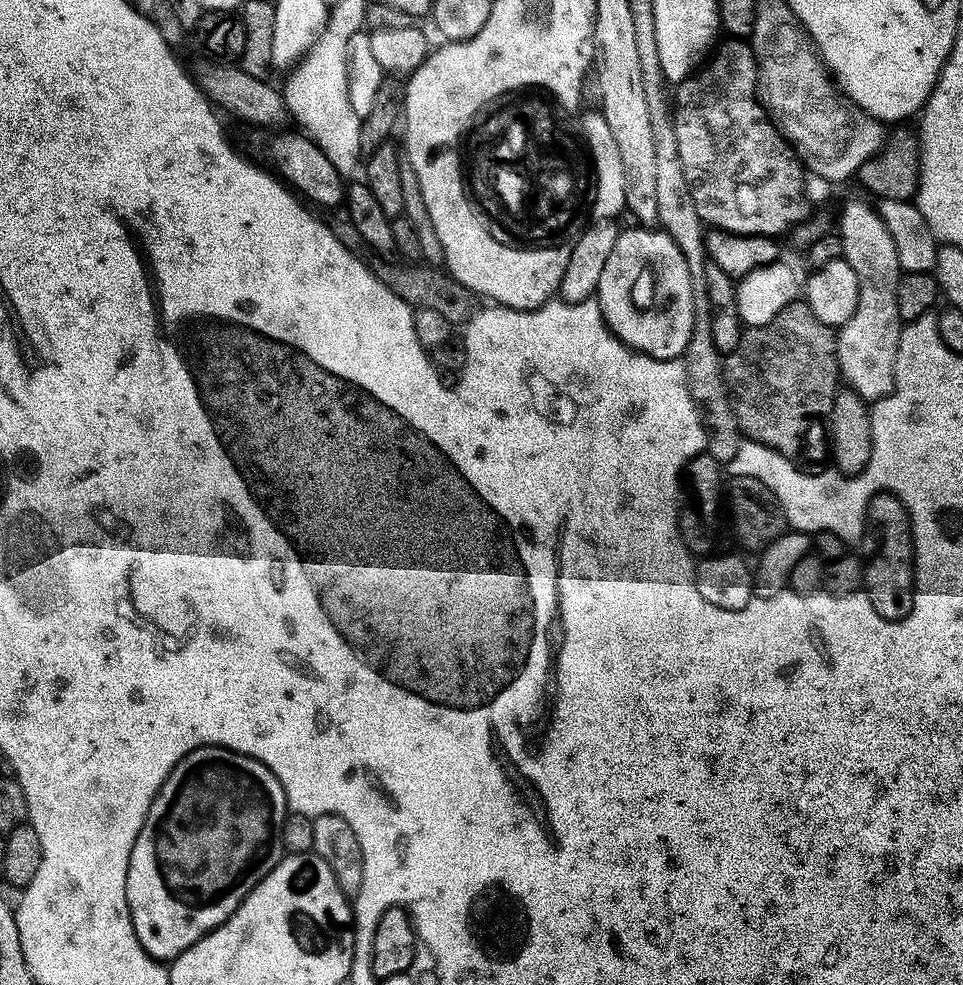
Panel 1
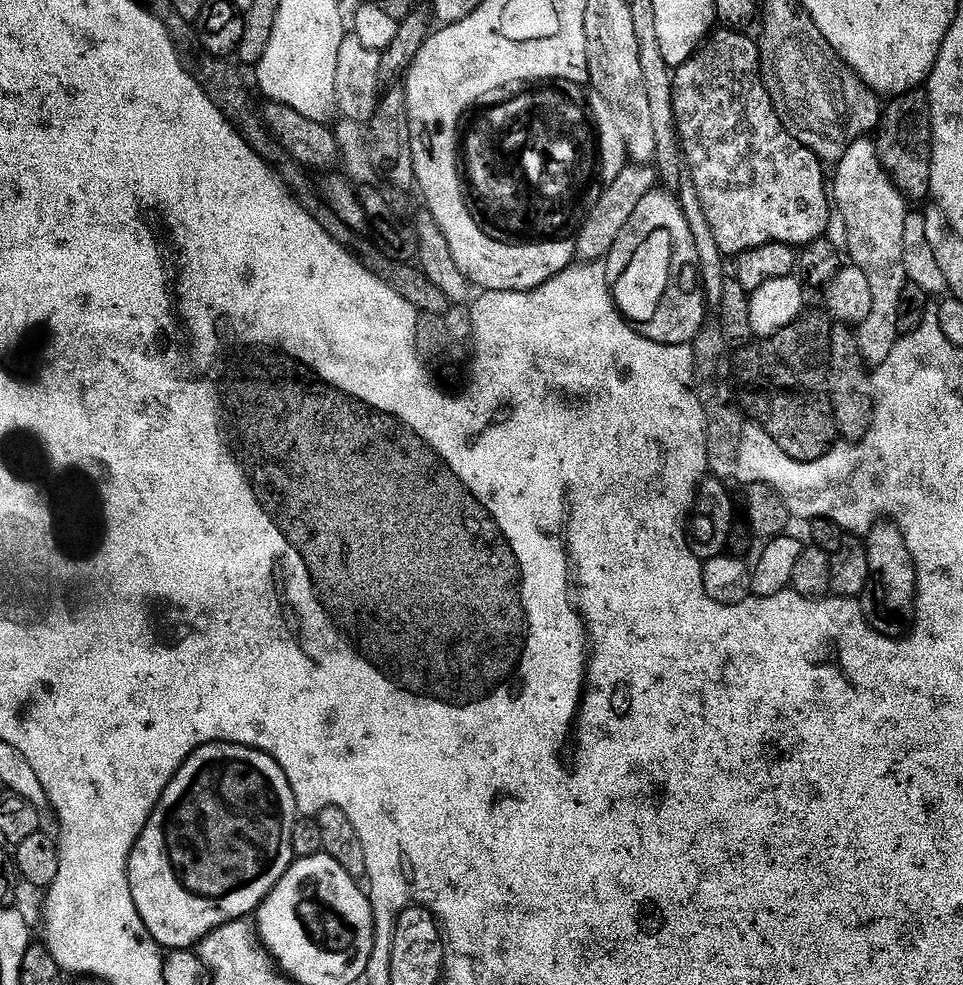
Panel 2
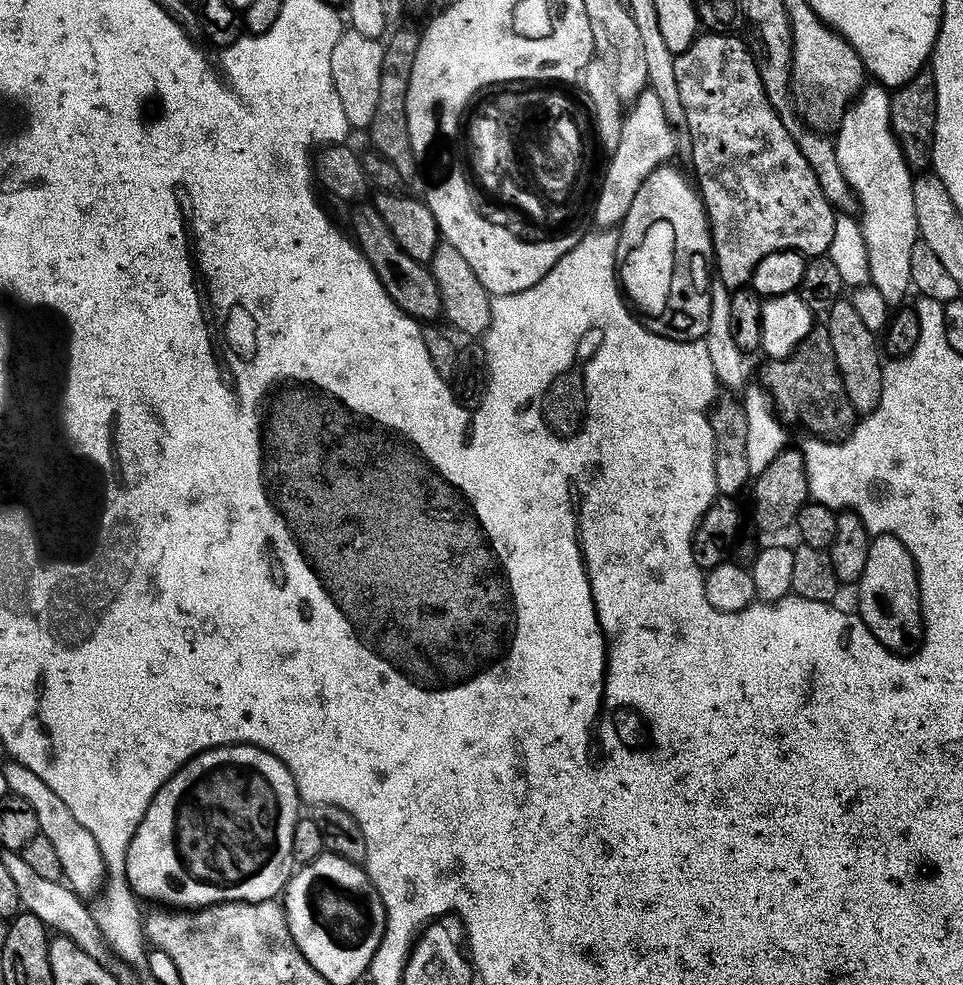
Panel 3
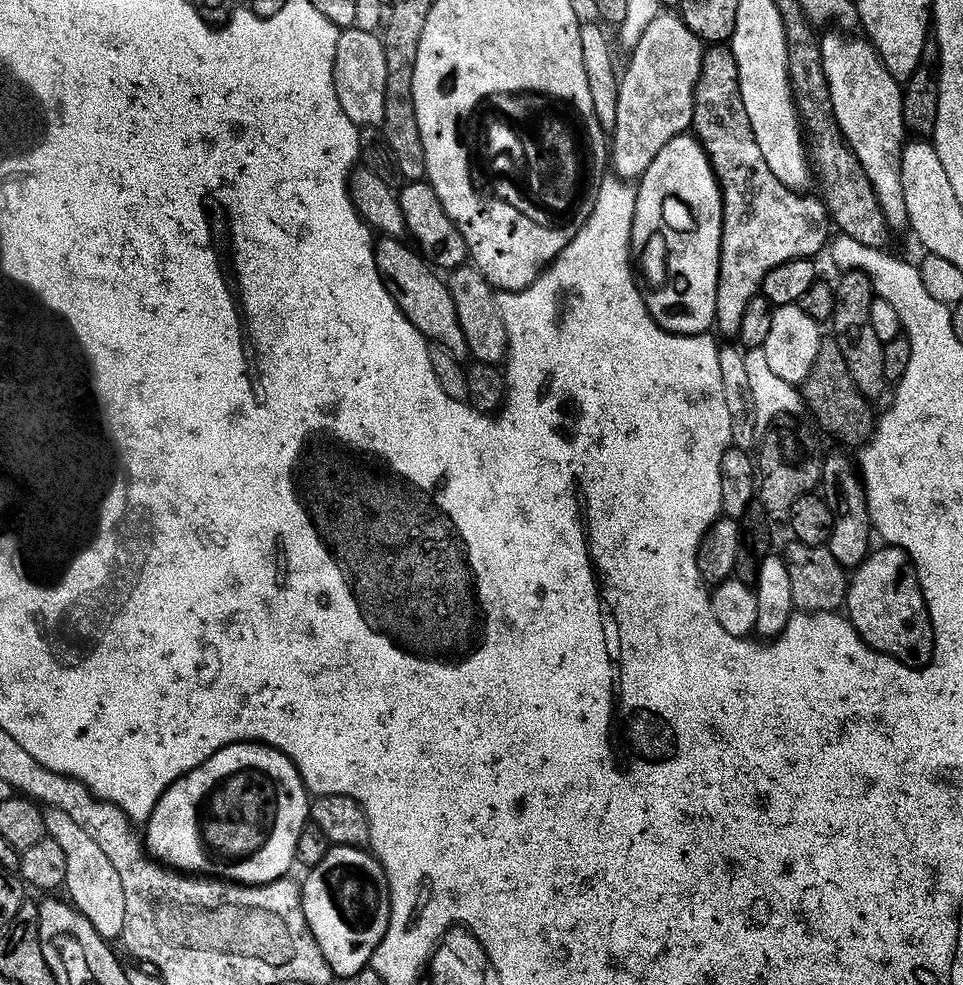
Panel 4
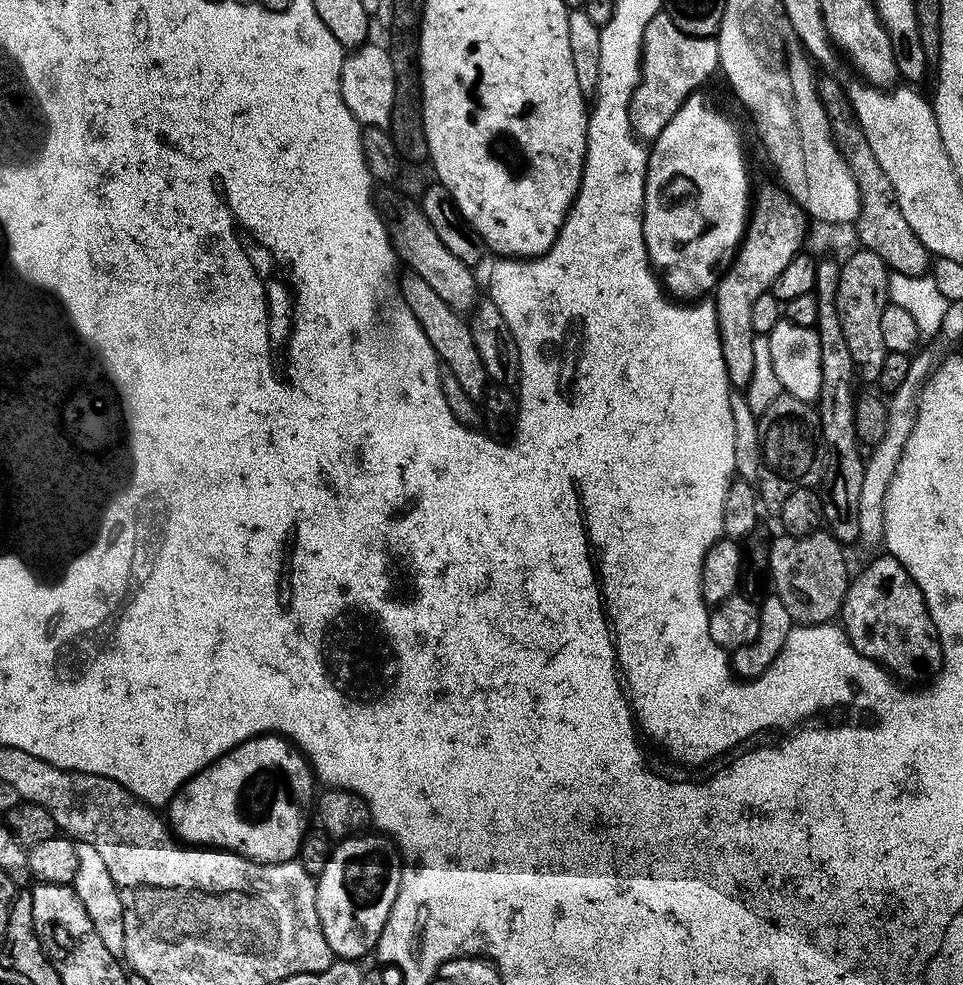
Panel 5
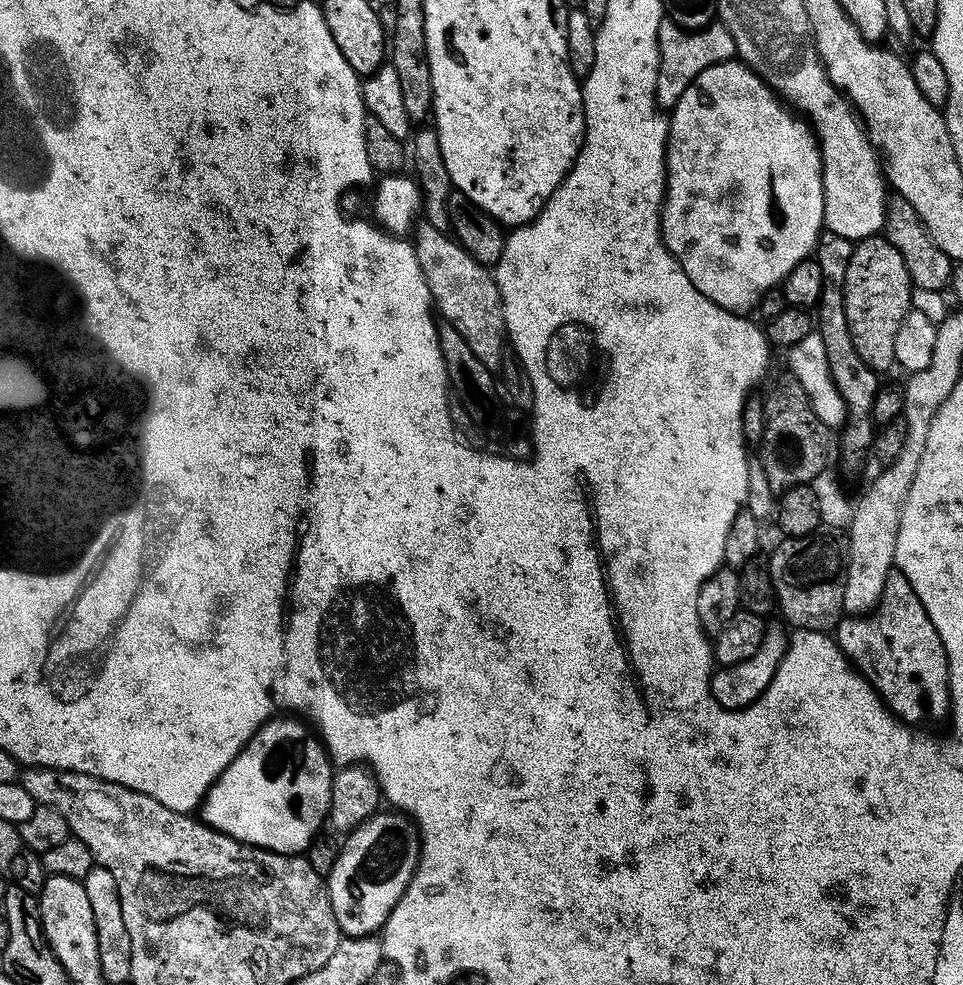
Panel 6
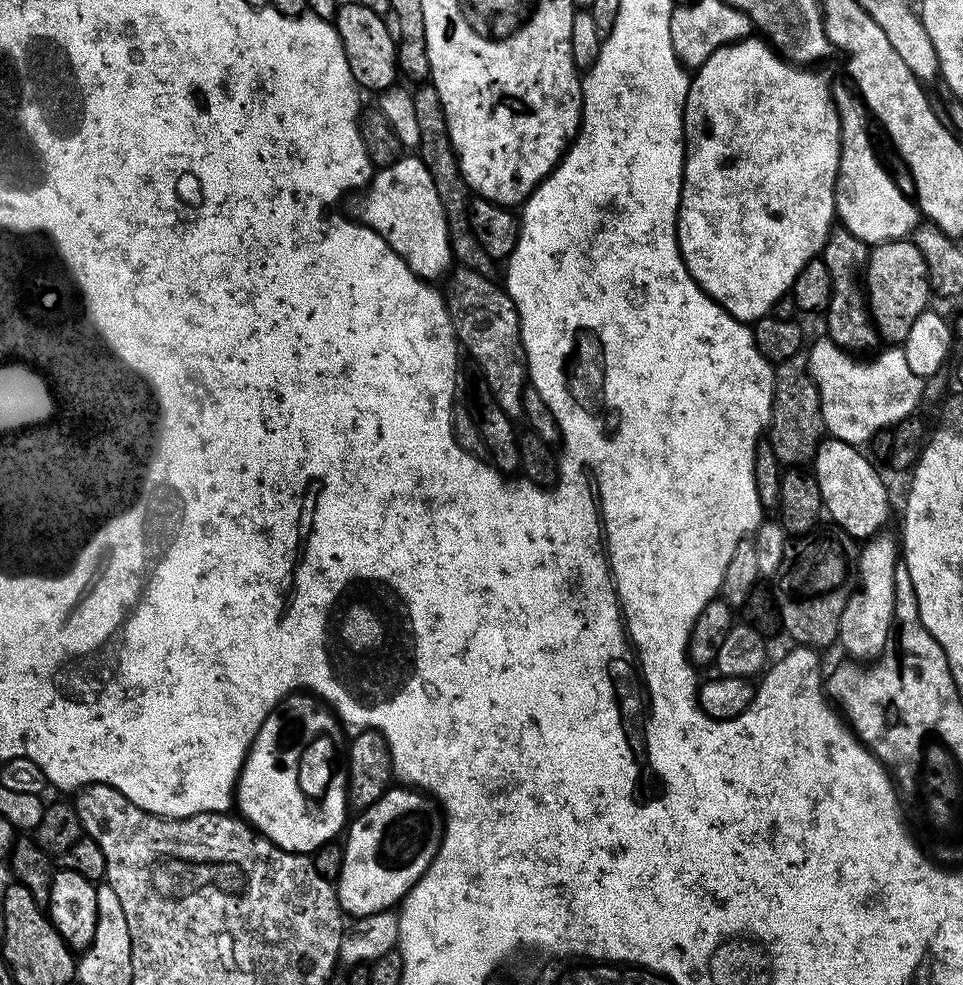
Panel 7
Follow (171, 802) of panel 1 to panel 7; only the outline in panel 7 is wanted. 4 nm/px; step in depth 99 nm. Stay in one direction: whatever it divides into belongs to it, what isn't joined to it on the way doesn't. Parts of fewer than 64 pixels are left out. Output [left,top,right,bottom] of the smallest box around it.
[234,694,350,854]

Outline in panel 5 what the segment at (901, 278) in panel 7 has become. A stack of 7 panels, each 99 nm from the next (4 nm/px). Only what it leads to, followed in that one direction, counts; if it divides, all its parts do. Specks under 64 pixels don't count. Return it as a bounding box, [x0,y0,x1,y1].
[836,250,890,381]

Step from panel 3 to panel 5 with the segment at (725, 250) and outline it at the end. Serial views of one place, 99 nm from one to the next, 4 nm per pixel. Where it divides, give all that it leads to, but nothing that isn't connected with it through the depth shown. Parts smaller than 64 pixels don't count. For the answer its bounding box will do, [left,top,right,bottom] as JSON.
[714,188,810,390]

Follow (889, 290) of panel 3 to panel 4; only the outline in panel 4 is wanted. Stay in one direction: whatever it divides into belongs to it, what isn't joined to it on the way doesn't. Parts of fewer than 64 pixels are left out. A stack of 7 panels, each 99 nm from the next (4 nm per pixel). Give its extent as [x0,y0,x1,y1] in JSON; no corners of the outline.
[819,31,907,229]

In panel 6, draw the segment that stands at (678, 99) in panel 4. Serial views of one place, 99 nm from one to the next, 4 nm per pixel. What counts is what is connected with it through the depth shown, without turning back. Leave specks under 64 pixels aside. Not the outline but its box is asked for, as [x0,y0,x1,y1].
[656,18,736,110]

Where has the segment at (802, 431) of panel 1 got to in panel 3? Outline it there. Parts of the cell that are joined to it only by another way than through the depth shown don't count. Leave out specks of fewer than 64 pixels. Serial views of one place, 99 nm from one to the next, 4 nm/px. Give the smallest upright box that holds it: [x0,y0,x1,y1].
[758,326,858,442]

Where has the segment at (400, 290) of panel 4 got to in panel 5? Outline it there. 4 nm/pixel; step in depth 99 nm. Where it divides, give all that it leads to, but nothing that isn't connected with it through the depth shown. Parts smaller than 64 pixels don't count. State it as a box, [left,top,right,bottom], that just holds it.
[398,272,484,396]

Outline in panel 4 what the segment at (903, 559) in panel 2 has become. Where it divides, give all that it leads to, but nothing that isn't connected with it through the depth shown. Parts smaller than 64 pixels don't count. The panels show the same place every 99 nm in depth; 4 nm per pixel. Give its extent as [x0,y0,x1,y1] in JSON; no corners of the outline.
[846,562,934,668]

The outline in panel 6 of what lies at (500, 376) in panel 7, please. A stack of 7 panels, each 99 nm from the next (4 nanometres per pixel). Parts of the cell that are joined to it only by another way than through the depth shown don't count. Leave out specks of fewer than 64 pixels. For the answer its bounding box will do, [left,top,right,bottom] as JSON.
[415,222,503,364]

